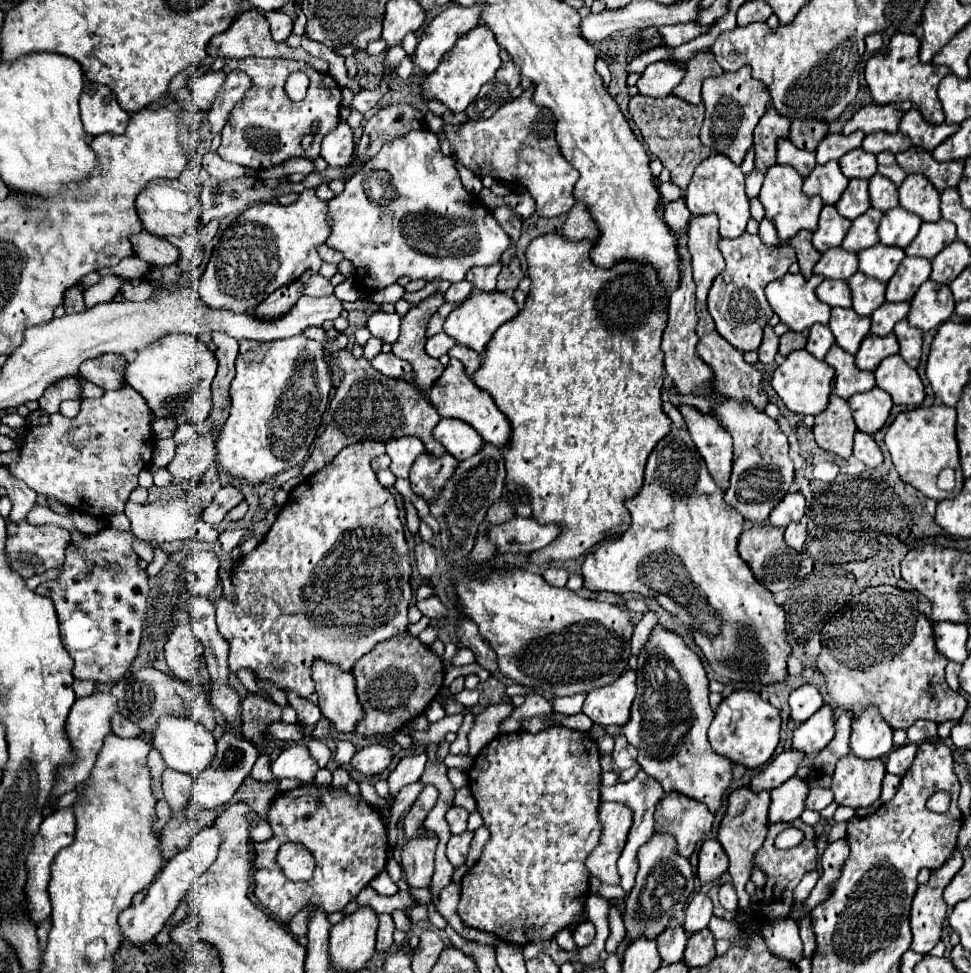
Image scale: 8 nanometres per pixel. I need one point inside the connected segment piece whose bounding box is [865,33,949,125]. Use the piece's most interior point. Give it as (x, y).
(897, 74)

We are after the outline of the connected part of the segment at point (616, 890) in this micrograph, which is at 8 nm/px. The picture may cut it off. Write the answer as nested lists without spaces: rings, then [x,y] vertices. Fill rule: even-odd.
[[[603,885],[601,887],[601,891],[599,891],[599,895],[603,895],[605,899],[615,899],[615,898],[624,898],[628,896],[619,885]]]

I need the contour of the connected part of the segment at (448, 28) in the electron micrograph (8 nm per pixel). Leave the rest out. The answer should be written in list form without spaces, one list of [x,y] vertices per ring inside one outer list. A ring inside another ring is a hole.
[[[451,5],[441,11],[423,31],[413,63],[425,73],[435,71],[441,57],[451,51],[461,35],[481,25],[481,5],[479,7],[459,7]]]

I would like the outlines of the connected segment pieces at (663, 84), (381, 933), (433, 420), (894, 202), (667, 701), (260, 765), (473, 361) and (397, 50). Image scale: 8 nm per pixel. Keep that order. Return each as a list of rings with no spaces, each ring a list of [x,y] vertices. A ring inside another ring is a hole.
[[[651,63],[643,73],[641,79],[637,81],[637,91],[639,95],[649,95],[649,97],[667,97],[673,87],[679,85],[683,79],[685,69],[673,65],[673,63]]]
[[[383,913],[379,915],[379,929],[377,929],[377,951],[389,951],[389,947],[393,945],[393,919],[391,915]]]
[[[345,349],[335,355],[325,353],[325,359],[331,365],[337,363],[345,371],[345,377],[343,377],[335,397],[331,399],[329,411],[325,411],[325,415],[323,415],[327,427],[313,443],[313,451],[301,471],[305,477],[313,475],[315,471],[319,471],[327,463],[331,463],[331,459],[347,445],[353,445],[359,441],[387,441],[389,437],[395,437],[395,433],[419,437],[425,443],[427,453],[431,453],[435,457],[441,457],[445,453],[441,443],[435,441],[431,435],[433,427],[439,423],[441,417],[435,411],[435,407],[429,403],[425,393],[419,391],[413,383],[407,383],[403,379],[389,379],[383,373],[375,371],[365,357],[355,359]]]
[[[879,173],[869,179],[869,195],[871,195],[871,207],[883,213],[899,205],[897,185]]]
[[[655,627],[647,645],[639,655],[639,671],[637,671],[637,697],[633,701],[631,719],[625,727],[617,731],[609,731],[609,735],[625,735],[629,745],[639,751],[639,765],[647,775],[661,783],[665,793],[681,793],[695,801],[701,801],[709,807],[709,811],[717,813],[721,809],[721,799],[725,789],[731,783],[731,767],[729,759],[717,755],[709,741],[707,729],[713,721],[713,709],[709,707],[709,685],[707,673],[699,661],[699,657],[683,643],[677,633]],[[651,691],[653,699],[645,699],[645,693]],[[665,705],[667,715],[647,707]]]
[[[261,755],[253,767],[253,773],[251,773],[253,779],[259,779],[259,781],[271,781],[275,779],[273,773],[271,773],[271,767],[269,767],[269,757],[267,755]]]
[[[455,345],[455,347],[449,351],[449,357],[451,357],[451,359],[459,359],[459,361],[463,363],[465,373],[467,373],[469,377],[473,377],[473,373],[475,373],[477,367],[481,365],[479,355],[477,355],[473,349],[463,347],[463,345]]]
[[[397,45],[397,47],[389,47],[387,49],[387,53],[385,53],[385,59],[383,59],[383,67],[397,67],[399,63],[401,63],[401,59],[403,57],[407,57],[407,53],[401,49],[401,45]]]

